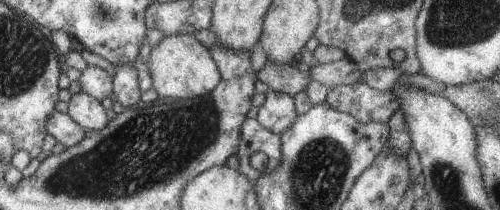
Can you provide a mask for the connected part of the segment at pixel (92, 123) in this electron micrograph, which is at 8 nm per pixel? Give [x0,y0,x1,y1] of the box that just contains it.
[68,92,109,130]

